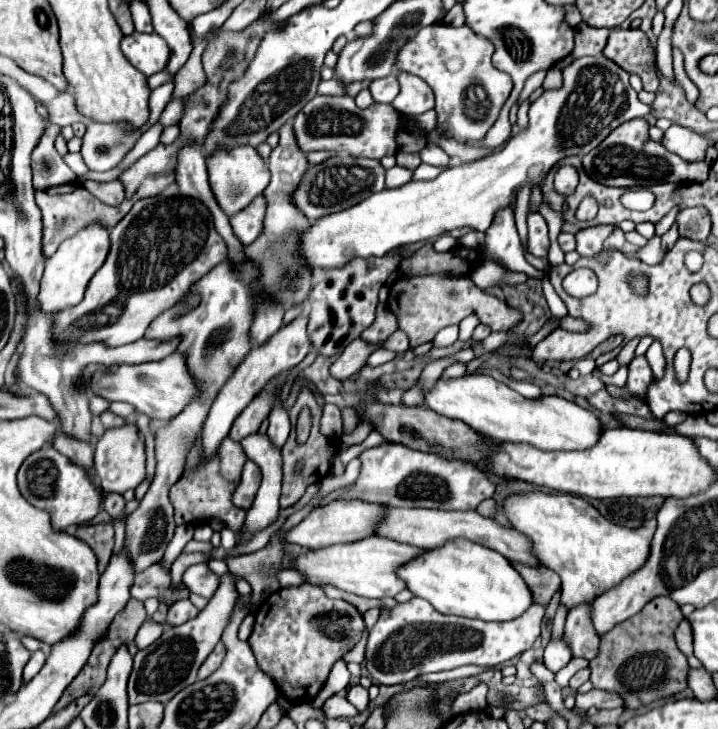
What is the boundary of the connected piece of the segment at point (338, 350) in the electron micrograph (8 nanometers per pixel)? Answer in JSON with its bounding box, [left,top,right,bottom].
[308,256,402,358]

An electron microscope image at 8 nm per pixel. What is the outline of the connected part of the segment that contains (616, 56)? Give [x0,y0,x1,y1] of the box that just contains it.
[604,30,660,92]

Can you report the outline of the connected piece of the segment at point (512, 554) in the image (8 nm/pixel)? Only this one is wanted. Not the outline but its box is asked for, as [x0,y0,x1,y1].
[378,508,540,568]

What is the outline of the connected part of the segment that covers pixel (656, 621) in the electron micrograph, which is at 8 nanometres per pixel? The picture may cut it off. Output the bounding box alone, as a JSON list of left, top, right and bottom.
[590,596,690,710]

